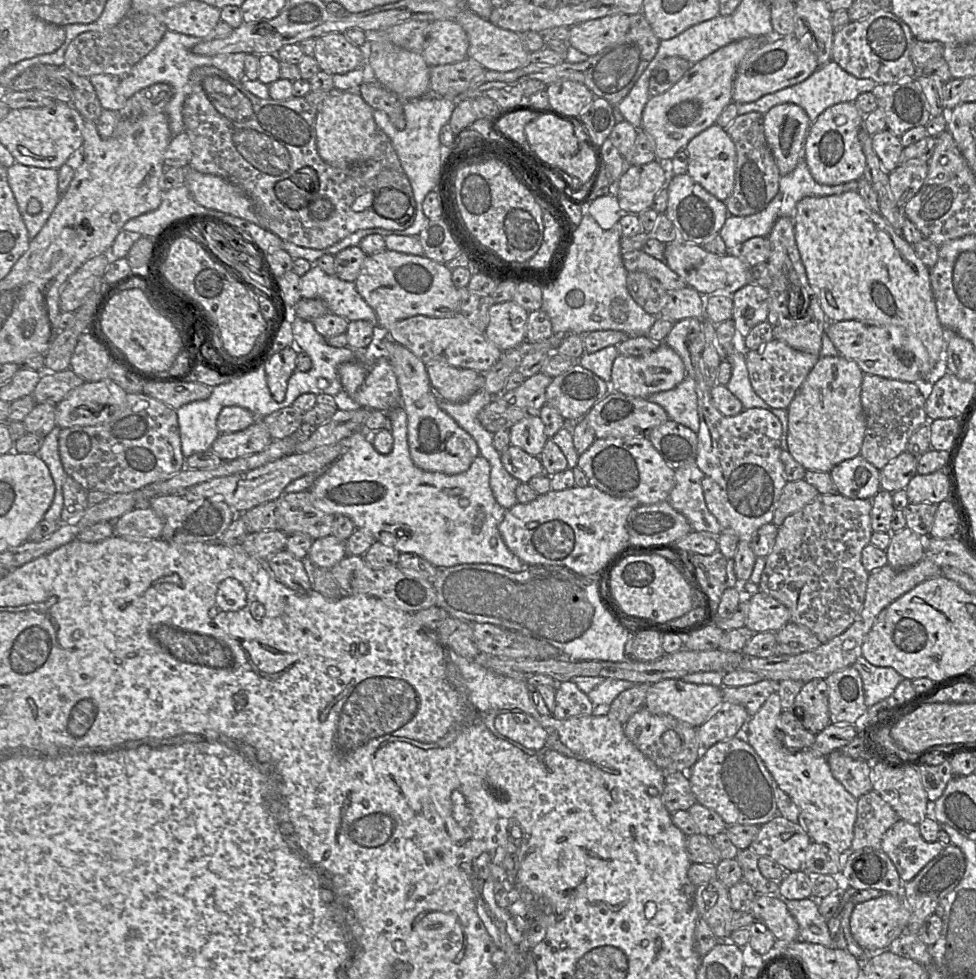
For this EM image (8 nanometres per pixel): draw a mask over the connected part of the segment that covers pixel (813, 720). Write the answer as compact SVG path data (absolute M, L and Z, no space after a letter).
M813 679L803 685L790 709L803 727L817 735L831 722L828 708L828 686L825 679Z

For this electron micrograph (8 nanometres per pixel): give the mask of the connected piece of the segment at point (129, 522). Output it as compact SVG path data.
M149 507L126 512L114 522L115 534L132 539L160 538L164 521Z

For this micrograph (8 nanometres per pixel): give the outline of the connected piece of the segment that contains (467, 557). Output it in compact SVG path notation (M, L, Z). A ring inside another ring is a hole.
M399 405L385 413L388 415L387 427L394 440L392 451L383 455L374 448L371 433L363 428L354 432L341 441L342 455L310 488L313 504L326 513L349 517L356 529L371 534L375 541L393 547L400 553L416 553L437 568L483 563L501 566L513 572L525 570L528 566L508 549L499 531L506 509L496 501L490 487L489 461L479 454L468 470L454 475L422 470L415 465L410 455L404 407Z

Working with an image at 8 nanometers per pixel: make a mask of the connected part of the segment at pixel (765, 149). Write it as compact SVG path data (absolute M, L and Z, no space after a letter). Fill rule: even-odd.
M749 112L738 115L725 128L736 147L733 190L725 201L730 216L749 216L767 207L779 190L780 171L764 134L764 115Z

